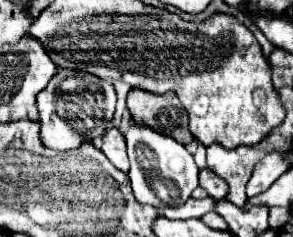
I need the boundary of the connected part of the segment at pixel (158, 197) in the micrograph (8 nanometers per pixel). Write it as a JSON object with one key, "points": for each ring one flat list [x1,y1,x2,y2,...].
{"points":[[134,121,130,123,130,129,126,133,128,143,128,157,130,157,130,185,134,191,134,197,140,203,152,205,156,209,164,207,178,207,186,199,190,199,192,191,198,187,198,167,192,159,192,155,186,151,184,145,178,145,172,137,162,137,160,133,154,133,152,129,136,127]]}

